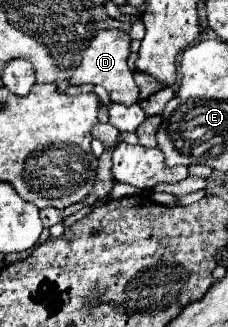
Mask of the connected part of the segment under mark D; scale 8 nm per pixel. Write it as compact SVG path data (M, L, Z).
M106 29L106 31L100 31L90 47L84 51L84 57L82 57L82 65L76 69L76 73L72 75L70 83L72 85L102 85L108 95L110 95L110 101L112 103L124 103L124 105L132 105L138 101L138 85L134 81L134 73L130 71L128 67L128 55L130 55L130 37L120 31L120 29Z

